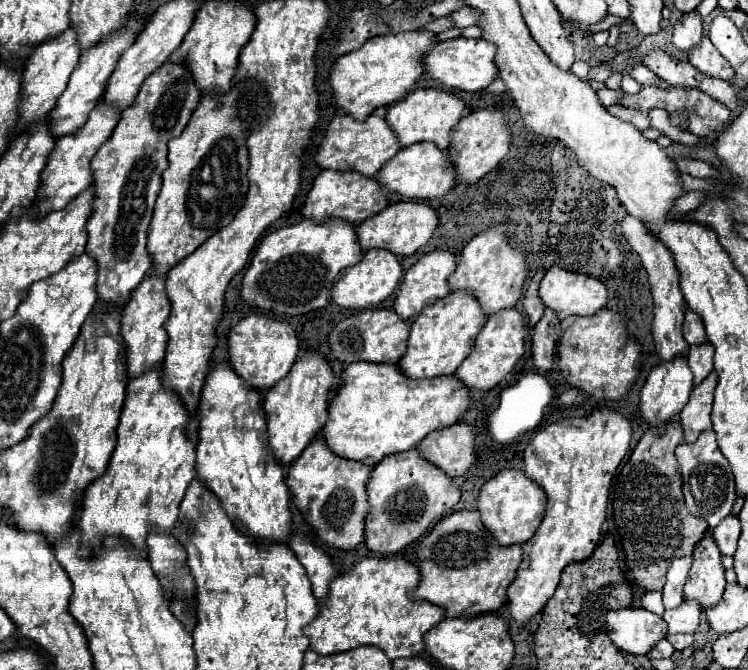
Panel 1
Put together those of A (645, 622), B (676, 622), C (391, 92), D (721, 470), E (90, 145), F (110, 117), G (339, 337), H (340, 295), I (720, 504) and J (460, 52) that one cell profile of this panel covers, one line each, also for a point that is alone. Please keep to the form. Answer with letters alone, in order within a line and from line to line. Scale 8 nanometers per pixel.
A
B
C
D I
E F
G
H
J

